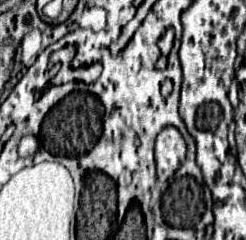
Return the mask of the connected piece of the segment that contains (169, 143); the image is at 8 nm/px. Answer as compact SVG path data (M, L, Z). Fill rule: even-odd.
M166 126L156 138L156 174L160 182L166 182L174 176L180 168L182 160L186 158L186 142L182 134L174 126Z

